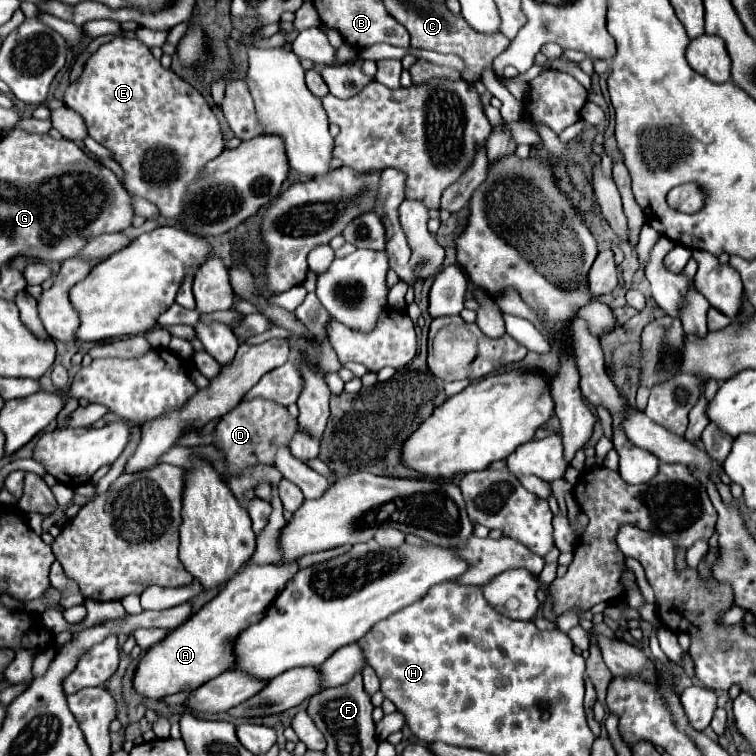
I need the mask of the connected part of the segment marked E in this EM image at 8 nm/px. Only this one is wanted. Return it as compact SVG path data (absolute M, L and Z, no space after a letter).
M115 38L99 46L99 50L87 60L81 78L71 82L65 90L63 100L69 108L83 116L89 136L111 150L115 162L123 168L123 184L127 192L153 202L167 220L181 218L187 188L201 178L205 164L225 150L219 120L205 98L173 70L163 68L139 40Z

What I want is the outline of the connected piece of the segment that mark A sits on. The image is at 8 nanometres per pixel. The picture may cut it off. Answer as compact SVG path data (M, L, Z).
M289 562L289 564L249 564L249 566L245 566L237 576L233 576L225 584L225 588L211 602L207 602L197 614L193 614L185 624L181 624L177 630L173 630L163 642L155 644L143 656L143 660L137 666L135 678L133 678L135 690L143 696L149 696L149 698L163 698L163 696L183 692L183 690L191 692L191 690L203 686L205 682L209 682L211 678L217 678L219 674L231 670L235 666L233 646L235 646L237 636L245 628L249 628L251 624L257 624L265 616L267 608L273 604L277 594L293 580L297 570L299 570L299 566L295 562Z

